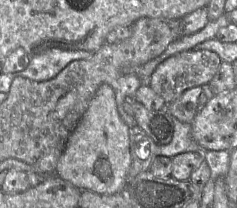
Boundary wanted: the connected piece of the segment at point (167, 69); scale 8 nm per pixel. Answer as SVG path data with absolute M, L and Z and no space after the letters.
M186 50L162 61L153 71L148 85L170 104L185 90L208 84L221 62L214 51Z

